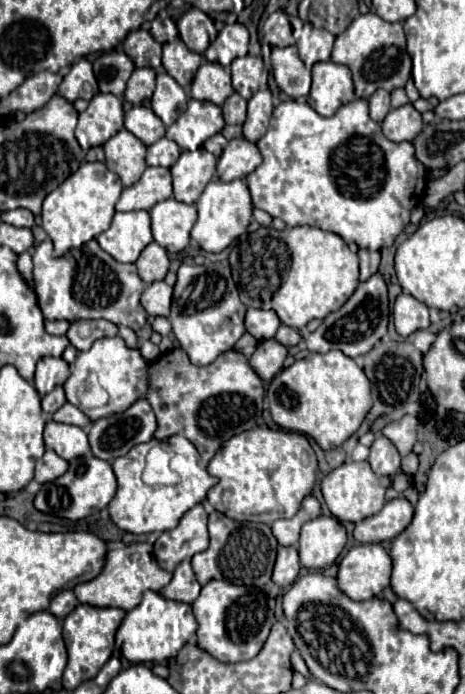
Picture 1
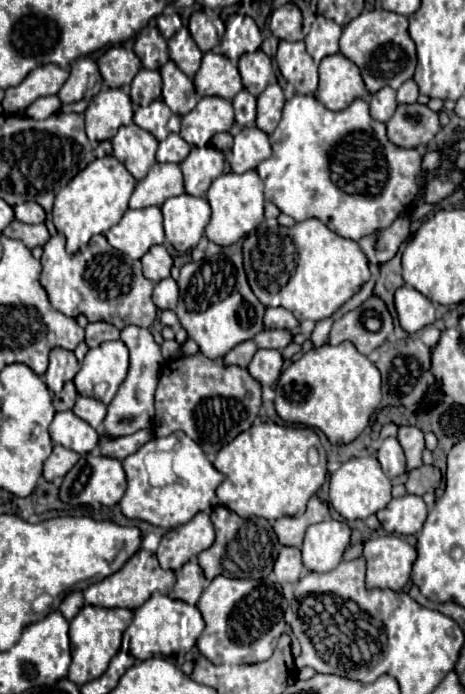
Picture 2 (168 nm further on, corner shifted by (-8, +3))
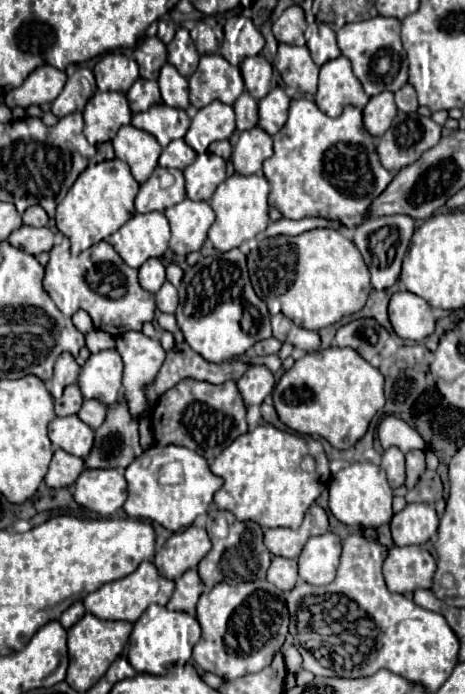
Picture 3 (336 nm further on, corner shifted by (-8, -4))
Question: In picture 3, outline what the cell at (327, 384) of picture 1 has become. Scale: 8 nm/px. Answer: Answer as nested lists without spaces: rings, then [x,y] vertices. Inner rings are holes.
[[[329,347],[299,357],[275,385],[273,401],[281,423],[289,429],[321,435],[335,449],[349,449],[367,433],[369,421],[385,405],[383,375],[351,347]]]

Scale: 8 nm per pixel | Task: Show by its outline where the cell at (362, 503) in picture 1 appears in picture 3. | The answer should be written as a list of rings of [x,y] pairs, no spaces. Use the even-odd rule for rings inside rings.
[[[351,463],[335,473],[329,483],[329,509],[341,523],[349,527],[377,529],[379,525],[387,525],[393,515],[391,499],[393,491],[387,483],[387,477],[383,475],[383,469],[373,463]]]

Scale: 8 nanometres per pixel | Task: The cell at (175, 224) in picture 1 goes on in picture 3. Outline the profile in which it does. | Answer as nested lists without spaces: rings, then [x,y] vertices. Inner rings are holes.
[[[185,199],[165,211],[171,225],[169,249],[175,255],[187,257],[199,251],[207,239],[207,231],[215,221],[215,213],[207,201]]]

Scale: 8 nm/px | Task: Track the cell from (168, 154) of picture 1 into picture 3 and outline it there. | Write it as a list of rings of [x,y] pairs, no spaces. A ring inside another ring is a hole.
[[[177,139],[177,141],[171,141],[163,149],[163,153],[159,157],[159,167],[183,171],[187,165],[191,165],[195,161],[195,157],[197,157],[197,153],[183,139]]]

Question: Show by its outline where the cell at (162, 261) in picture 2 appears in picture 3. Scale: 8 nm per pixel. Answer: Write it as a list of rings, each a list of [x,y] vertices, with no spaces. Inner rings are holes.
[[[153,257],[149,261],[145,261],[139,269],[139,283],[143,289],[157,293],[159,287],[165,283],[165,267],[161,263],[161,259]]]

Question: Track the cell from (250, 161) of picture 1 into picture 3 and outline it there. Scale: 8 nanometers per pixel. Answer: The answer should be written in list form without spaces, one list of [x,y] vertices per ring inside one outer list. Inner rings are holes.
[[[253,127],[249,131],[243,131],[233,149],[235,173],[239,175],[261,173],[263,161],[269,159],[271,155],[273,155],[273,141],[263,129]]]

